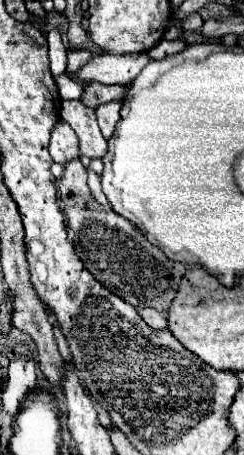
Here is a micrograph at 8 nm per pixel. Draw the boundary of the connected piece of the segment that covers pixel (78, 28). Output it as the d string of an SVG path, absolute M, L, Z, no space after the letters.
M70 22L66 38L68 38L68 42L70 42L74 48L82 48L84 42L86 42L86 38L88 38L88 32L86 32L86 28L82 26L82 22L80 22L80 24L74 24L74 26L72 26L72 22Z

